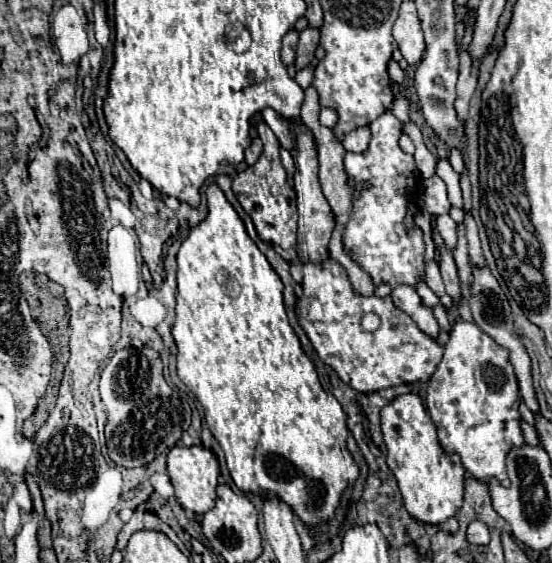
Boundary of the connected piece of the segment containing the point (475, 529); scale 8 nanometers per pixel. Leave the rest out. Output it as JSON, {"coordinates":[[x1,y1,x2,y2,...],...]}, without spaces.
{"coordinates":[[472,521,472,523,468,525,466,539,468,539,472,545,488,545,488,543,490,543,490,533,488,533,486,525,482,525,482,521]]}

